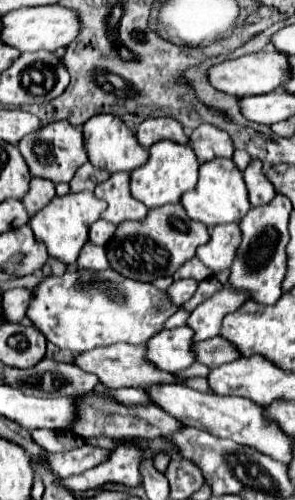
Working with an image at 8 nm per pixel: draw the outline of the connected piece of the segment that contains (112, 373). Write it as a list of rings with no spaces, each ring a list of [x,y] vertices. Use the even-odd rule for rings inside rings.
[[[121,342],[121,344],[115,344],[115,346],[105,346],[105,348],[99,348],[99,350],[91,350],[91,352],[77,354],[71,362],[75,366],[79,366],[81,370],[89,372],[89,374],[95,374],[99,378],[99,384],[111,386],[113,390],[119,388],[119,386],[143,386],[145,388],[145,386],[151,386],[151,384],[177,382],[173,378],[173,374],[161,372],[155,366],[151,366],[145,360],[145,350],[147,350],[145,346],[135,346],[135,344]]]

